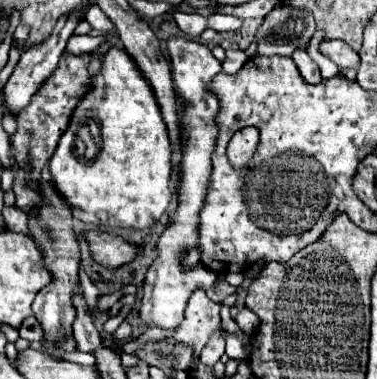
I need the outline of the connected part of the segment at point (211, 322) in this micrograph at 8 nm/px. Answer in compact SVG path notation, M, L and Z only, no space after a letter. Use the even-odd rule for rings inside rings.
M196 291L196 293L194 293L194 297L188 301L186 319L182 321L182 325L180 325L176 331L164 331L160 328L149 327L141 336L136 337L136 339L132 339L132 341L128 341L128 343L124 343L124 345L122 345L122 350L125 353L132 354L137 349L140 349L147 341L159 343L161 347L166 348L162 351L166 351L167 347L171 347L171 345L174 345L175 343L186 343L186 345L190 345L190 347L192 347L192 353L194 353L194 357L198 359L200 351L206 347L206 341L208 341L210 333L220 333L220 337L226 337L226 333L222 331L222 325L220 325L220 311L222 311L222 307L224 307L224 305L231 307L235 303L235 294L230 295L224 303L214 303L214 301L210 301L210 299L206 297L206 293L204 293L204 291Z

